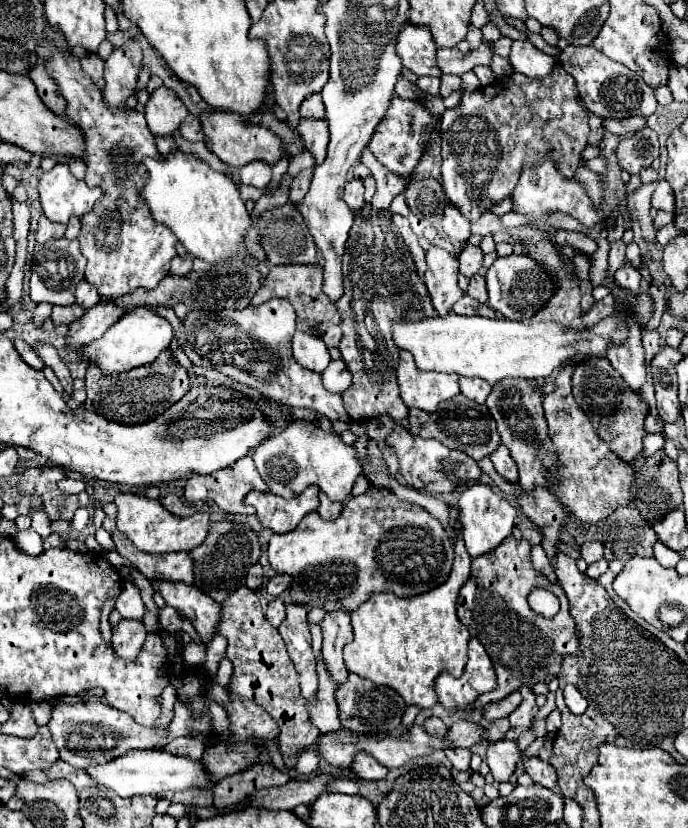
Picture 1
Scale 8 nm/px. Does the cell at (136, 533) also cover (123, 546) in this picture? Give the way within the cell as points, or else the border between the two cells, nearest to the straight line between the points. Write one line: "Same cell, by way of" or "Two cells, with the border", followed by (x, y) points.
Two cells, with the border (114, 502), (117, 506), (118, 530), (139, 551), (150, 553), (151, 555), (166, 555), (172, 552), (190, 551)

